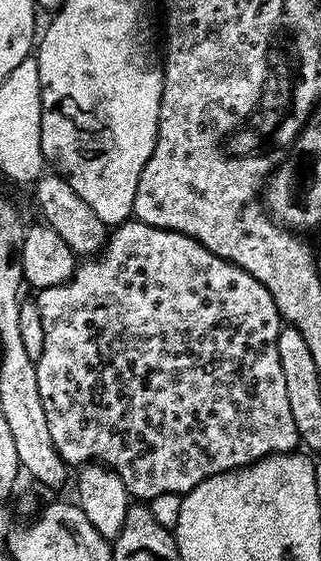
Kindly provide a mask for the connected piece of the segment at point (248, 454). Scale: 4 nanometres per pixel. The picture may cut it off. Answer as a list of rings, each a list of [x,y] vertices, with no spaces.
[[[127,221],[113,228],[100,257],[79,262],[68,282],[41,288],[37,295],[40,321],[44,324],[44,349],[36,360],[36,385],[40,385],[40,402],[44,404],[44,417],[48,417],[52,445],[56,445],[56,453],[60,453],[62,460],[71,468],[101,463],[103,467],[115,471],[120,481],[124,481],[131,497],[149,501],[160,497],[160,493],[183,496],[208,477],[247,467],[265,455],[293,452],[299,446],[296,421],[292,421],[292,409],[288,406],[288,389],[284,389],[284,369],[280,369],[280,353],[276,349],[278,334],[284,324],[272,301],[272,293],[268,293],[256,277],[216,257],[192,237]]]

